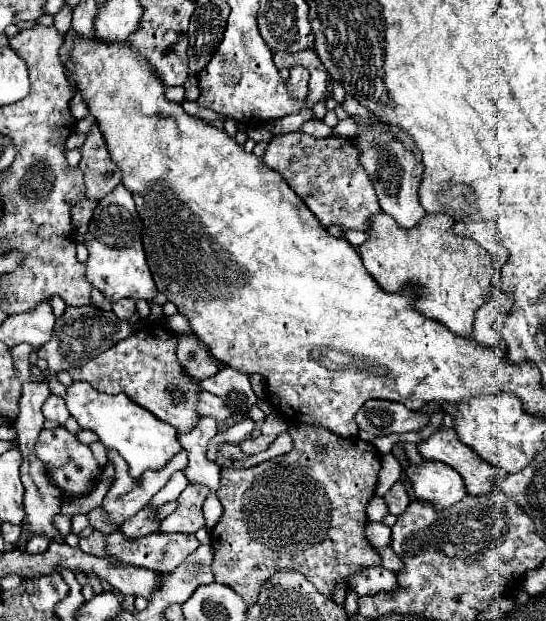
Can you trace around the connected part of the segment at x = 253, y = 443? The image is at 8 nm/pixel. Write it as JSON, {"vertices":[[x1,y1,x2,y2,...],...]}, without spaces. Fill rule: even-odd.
{"vertices":[[257,435,257,437,245,439,239,447,241,447,241,451,247,453,247,455,257,455,257,453,265,451,273,441,275,441,275,435]]}

